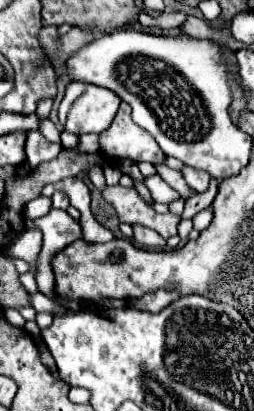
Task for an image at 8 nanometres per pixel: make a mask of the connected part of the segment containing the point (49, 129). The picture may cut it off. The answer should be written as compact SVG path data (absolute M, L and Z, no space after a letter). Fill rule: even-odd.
M44 119L44 123L42 123L40 131L42 131L42 133L44 133L44 137L46 137L46 139L50 139L52 143L62 143L62 139L60 139L60 131L56 129L56 125L54 125L50 119Z

